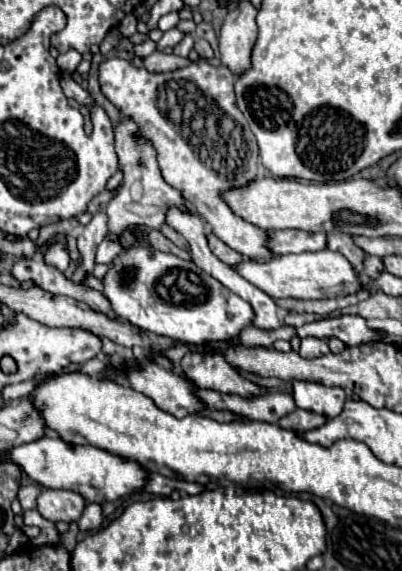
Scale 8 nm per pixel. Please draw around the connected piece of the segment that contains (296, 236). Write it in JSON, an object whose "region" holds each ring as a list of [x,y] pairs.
{"region":[[[298,229],[270,231],[270,235],[268,235],[268,249],[274,255],[320,251],[320,249],[326,249],[326,235],[324,233],[298,231]]]}

